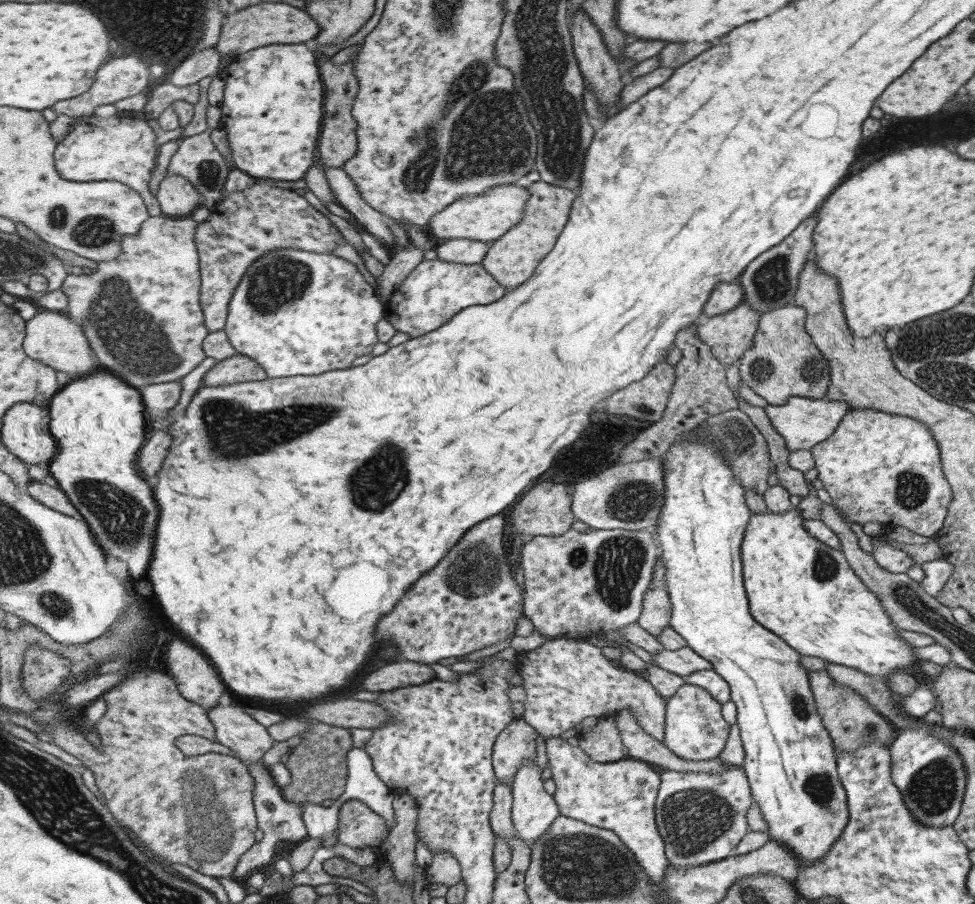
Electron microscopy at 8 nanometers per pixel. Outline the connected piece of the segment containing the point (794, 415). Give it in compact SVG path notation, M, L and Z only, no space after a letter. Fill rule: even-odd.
M791 396L781 406L767 405L764 413L784 440L787 451L810 450L818 442L823 442L834 428L838 425L840 418L848 411L846 402L830 400L829 398L805 398L803 396Z

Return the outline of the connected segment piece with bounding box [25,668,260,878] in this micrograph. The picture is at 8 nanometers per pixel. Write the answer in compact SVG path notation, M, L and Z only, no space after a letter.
M141 668L109 689L103 698L107 701L108 709L97 723L102 738L101 751L85 738L83 732L77 732L73 724L59 718L55 708L41 708L25 715L45 728L55 726L51 737L57 746L80 759L90 769L99 792L107 796L105 800L109 800L110 811L127 826L135 828L139 842L145 842L155 854L167 858L169 862L192 867L207 876L231 878L238 862L255 844L255 832L260 829L257 828L258 810L254 803L254 776L250 774L248 766L233 754L183 754L176 745L180 736L198 734L215 742L218 742L218 736L208 711L203 705L185 698L180 693L176 678L167 672Z

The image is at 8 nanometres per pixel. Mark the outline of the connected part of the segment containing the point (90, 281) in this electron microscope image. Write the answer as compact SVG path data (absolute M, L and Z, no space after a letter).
M163 214L149 217L143 224L141 232L136 235L125 236L122 240L122 253L117 258L114 258L113 261L99 262L96 270L89 275L84 273L73 275L70 273L62 284L63 292L70 297L70 304L66 310L67 315L84 328L87 338L90 339L90 345L103 366L121 376L123 380L134 387L137 386L142 389L146 385L179 381L191 374L208 357L205 342L210 330L207 328L206 314L202 307L202 271L196 238L199 224L200 222L197 222L191 216L175 218Z

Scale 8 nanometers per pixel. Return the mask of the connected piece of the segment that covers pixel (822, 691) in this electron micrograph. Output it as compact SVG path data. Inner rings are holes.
M824 669L808 671L808 683L814 698L816 713L819 715L823 728L829 733L832 748L838 747L838 750L851 752L867 742L890 742L893 739L891 724L879 715L860 694L831 680Z

